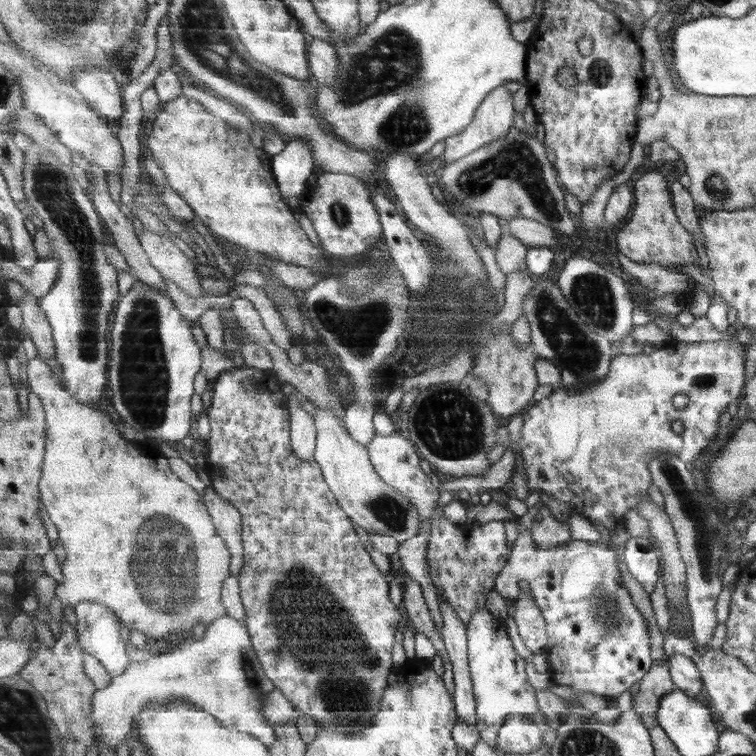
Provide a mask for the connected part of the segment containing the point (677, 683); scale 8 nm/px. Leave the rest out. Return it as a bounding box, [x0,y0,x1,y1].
[666,654,702,698]

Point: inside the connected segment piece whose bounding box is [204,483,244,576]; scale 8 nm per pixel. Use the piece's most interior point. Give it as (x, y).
(227, 519)

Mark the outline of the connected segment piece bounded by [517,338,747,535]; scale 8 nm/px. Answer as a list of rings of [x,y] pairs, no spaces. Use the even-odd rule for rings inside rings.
[[[735,338],[729,341],[720,339],[719,341],[699,341],[693,343],[669,340],[667,348],[655,349],[654,352],[649,353],[647,356],[643,353],[634,355],[615,354],[610,360],[608,372],[603,377],[602,382],[595,382],[595,384],[591,384],[587,388],[573,388],[570,391],[557,385],[554,392],[549,394],[549,398],[541,400],[541,402],[534,402],[532,406],[523,412],[523,436],[519,440],[517,449],[523,456],[522,468],[524,468],[524,473],[527,475],[529,488],[532,491],[542,491],[545,494],[549,494],[548,499],[565,502],[571,513],[580,515],[589,522],[599,523],[611,535],[621,527],[625,512],[632,509],[635,510],[640,496],[648,495],[648,488],[651,482],[650,472],[648,471],[649,459],[657,455],[657,453],[667,453],[677,457],[681,462],[689,464],[689,462],[699,458],[705,452],[705,447],[711,444],[711,441],[713,441],[717,434],[720,421],[719,415],[726,411],[726,407],[730,402],[735,402],[744,386],[743,350],[746,347],[735,340]],[[678,393],[684,394],[689,399],[689,402],[682,410],[675,410],[671,402],[673,396]]]

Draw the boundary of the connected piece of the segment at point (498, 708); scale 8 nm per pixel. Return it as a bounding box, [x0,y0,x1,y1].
[468,608,540,746]

